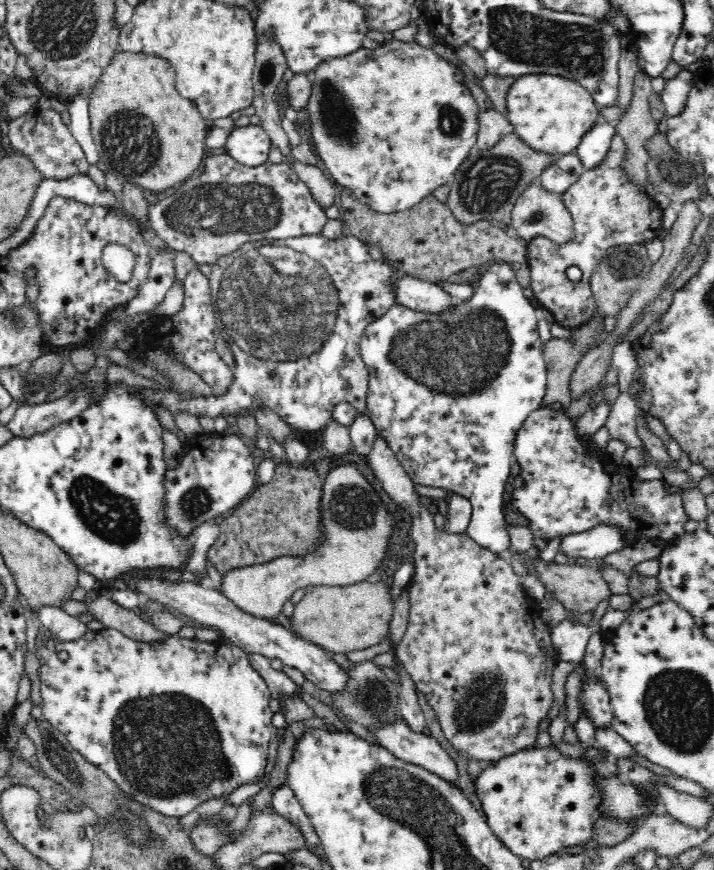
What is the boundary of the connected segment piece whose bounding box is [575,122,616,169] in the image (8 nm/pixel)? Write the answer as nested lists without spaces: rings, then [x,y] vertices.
[[[608,122],[594,123],[592,128],[584,133],[575,152],[582,159],[585,169],[592,168],[599,162],[602,162],[611,145],[611,140],[615,132],[615,125]]]

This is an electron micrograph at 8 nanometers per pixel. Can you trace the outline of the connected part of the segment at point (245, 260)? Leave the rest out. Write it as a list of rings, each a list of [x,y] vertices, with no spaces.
[[[320,234],[320,235],[312,235],[312,236],[302,236],[302,237],[299,237],[299,238],[290,238],[290,239],[285,239],[285,240],[280,240],[280,242],[278,242],[278,240],[276,240],[276,242],[274,242],[274,241],[269,241],[269,240],[265,240],[265,241],[257,241],[257,242],[254,242],[254,243],[245,243],[245,244],[244,244],[244,245],[243,245],[243,246],[242,246],[242,247],[241,247],[241,249],[239,249],[239,250],[236,250],[236,251],[234,251],[234,252],[232,252],[232,253],[231,253],[231,254],[228,254],[228,255],[225,255],[225,256],[222,256],[222,257],[221,257],[221,258],[220,258],[220,259],[219,259],[219,260],[218,260],[218,262],[216,262],[216,263],[215,263],[215,264],[214,264],[214,265],[213,265],[213,266],[212,266],[212,276],[210,276],[210,278],[209,278],[209,283],[208,283],[208,285],[210,285],[210,290],[211,290],[211,294],[212,294],[212,296],[211,296],[211,298],[212,298],[212,304],[214,304],[214,316],[216,316],[216,324],[218,324],[218,331],[219,331],[219,336],[220,336],[220,337],[222,337],[222,338],[224,338],[224,340],[225,340],[225,341],[226,341],[226,342],[227,342],[227,343],[228,343],[228,345],[229,345],[229,346],[230,346],[230,349],[232,349],[232,353],[233,353],[233,354],[234,354],[234,359],[235,359],[235,360],[236,360],[236,369],[234,369],[234,372],[235,372],[235,382],[234,382],[234,385],[233,385],[233,386],[232,386],[232,387],[230,387],[230,390],[228,390],[228,394],[224,394],[224,396],[213,396],[213,395],[211,395],[211,394],[209,394],[209,397],[207,397],[207,392],[205,392],[205,394],[204,394],[204,395],[203,395],[203,396],[202,396],[202,397],[200,397],[200,398],[199,398],[199,399],[194,399],[194,400],[193,400],[193,401],[184,401],[184,399],[182,399],[182,400],[181,400],[181,401],[180,401],[180,399],[179,399],[179,398],[178,398],[178,397],[177,397],[177,396],[176,396],[176,395],[174,395],[174,393],[164,393],[164,392],[160,392],[160,391],[157,391],[157,390],[151,390],[151,389],[148,389],[148,390],[147,390],[147,389],[145,389],[145,388],[142,388],[142,392],[138,392],[138,393],[140,393],[140,396],[137,396],[137,394],[135,394],[135,392],[133,392],[133,389],[132,389],[132,387],[130,387],[130,390],[132,390],[132,393],[134,393],[134,395],[136,395],[136,397],[138,397],[138,399],[142,399],[142,401],[144,401],[144,405],[146,405],[146,406],[148,406],[148,407],[150,407],[150,409],[152,409],[152,410],[154,410],[154,412],[156,412],[156,410],[157,410],[157,406],[158,406],[158,405],[159,405],[159,404],[160,404],[160,403],[162,403],[162,405],[166,405],[166,407],[170,407],[170,411],[172,411],[172,414],[174,414],[174,413],[175,413],[175,412],[176,412],[176,411],[177,411],[177,410],[187,410],[187,411],[188,411],[188,412],[191,412],[191,413],[192,413],[192,414],[195,414],[195,415],[196,415],[196,416],[198,416],[198,415],[201,415],[201,414],[202,414],[202,413],[204,413],[204,415],[214,415],[214,416],[221,416],[221,417],[222,417],[222,416],[224,416],[224,414],[226,414],[226,415],[229,415],[229,414],[230,414],[230,415],[233,415],[233,416],[234,416],[234,415],[235,415],[235,414],[236,414],[236,413],[244,413],[244,412],[253,412],[253,410],[254,410],[254,409],[255,409],[255,408],[256,408],[256,407],[257,407],[257,406],[258,406],[258,405],[266,405],[266,406],[268,406],[268,407],[270,407],[270,408],[272,408],[272,410],[274,410],[274,411],[276,411],[276,413],[278,413],[278,415],[280,415],[280,417],[282,417],[282,419],[284,419],[284,421],[286,421],[286,424],[288,424],[288,426],[290,426],[290,428],[295,428],[295,429],[296,429],[296,430],[298,430],[298,431],[320,431],[320,430],[322,430],[322,429],[323,429],[323,428],[324,428],[324,427],[325,427],[325,426],[326,426],[326,425],[327,425],[327,424],[328,424],[328,423],[329,423],[329,420],[330,420],[330,419],[331,419],[331,418],[332,418],[332,414],[333,414],[333,412],[334,412],[334,408],[336,408],[336,406],[338,406],[338,404],[340,404],[340,402],[349,402],[349,403],[350,403],[350,404],[351,404],[351,405],[352,405],[352,406],[354,406],[354,407],[355,407],[355,408],[356,408],[356,410],[358,410],[358,411],[362,411],[362,413],[366,413],[366,412],[367,412],[367,394],[368,394],[368,386],[369,386],[369,375],[368,375],[368,371],[366,371],[366,364],[364,364],[364,361],[363,361],[363,360],[362,360],[362,357],[361,357],[361,354],[360,354],[360,353],[359,353],[359,344],[360,344],[360,341],[361,341],[361,338],[362,338],[362,335],[363,335],[363,334],[364,334],[364,330],[365,330],[365,328],[366,328],[366,327],[367,327],[367,326],[368,326],[368,325],[369,325],[369,324],[370,324],[370,323],[371,323],[371,322],[374,322],[374,321],[375,321],[375,320],[378,320],[378,318],[381,318],[381,317],[382,317],[382,316],[384,316],[384,314],[386,314],[386,312],[388,312],[388,310],[389,310],[389,309],[390,309],[390,308],[392,308],[392,306],[394,306],[394,305],[396,305],[396,303],[394,303],[394,295],[392,295],[392,291],[391,291],[391,284],[392,284],[392,282],[394,282],[394,280],[396,280],[396,278],[400,278],[400,276],[406,276],[406,275],[402,275],[402,273],[398,273],[398,271],[396,271],[396,269],[392,269],[392,267],[390,267],[390,265],[386,265],[386,263],[384,263],[384,259],[382,259],[382,253],[380,253],[380,251],[378,251],[378,249],[374,249],[374,247],[368,247],[368,245],[364,245],[364,244],[362,244],[362,243],[360,243],[360,241],[358,241],[358,239],[356,239],[356,238],[354,238],[354,236],[351,236],[351,237],[350,237],[350,238],[345,238],[345,237],[341,237],[341,238],[340,238],[340,239],[339,239],[339,240],[336,240],[336,241],[332,241],[332,240],[329,240],[329,239],[326,239],[326,238],[324,238],[324,236],[322,236],[322,235],[321,235],[321,234]]]

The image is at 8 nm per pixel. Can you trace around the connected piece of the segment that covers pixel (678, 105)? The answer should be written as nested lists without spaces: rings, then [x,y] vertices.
[[[685,69],[665,82],[664,89],[661,91],[661,101],[668,117],[680,114],[692,90],[692,83],[693,75]]]

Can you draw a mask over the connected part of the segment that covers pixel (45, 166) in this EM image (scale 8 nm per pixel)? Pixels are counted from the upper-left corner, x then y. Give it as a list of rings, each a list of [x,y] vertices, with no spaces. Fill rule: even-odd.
[[[48,107],[30,109],[24,116],[9,122],[8,140],[11,151],[28,157],[43,178],[66,180],[72,176],[87,176],[90,163],[68,124],[62,121],[60,113]]]

